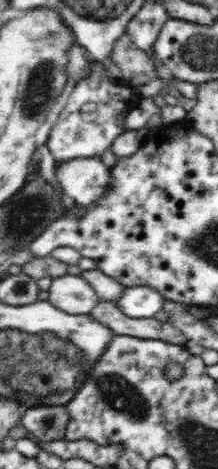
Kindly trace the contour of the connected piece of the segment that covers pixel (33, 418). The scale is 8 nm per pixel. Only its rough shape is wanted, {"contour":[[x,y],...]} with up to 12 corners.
{"contour":[[60,405],[26,407],[20,425],[42,442],[65,438]]}

